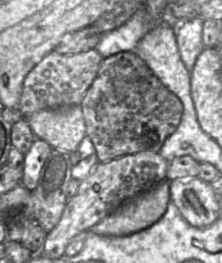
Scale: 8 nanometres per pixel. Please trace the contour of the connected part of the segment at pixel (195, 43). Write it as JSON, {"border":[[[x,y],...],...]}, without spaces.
{"border":[[[195,17],[182,24],[172,26],[182,62],[188,72],[194,68],[199,54],[203,51],[202,29],[204,20]]]}

